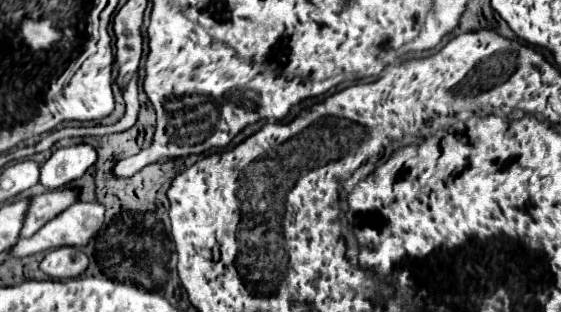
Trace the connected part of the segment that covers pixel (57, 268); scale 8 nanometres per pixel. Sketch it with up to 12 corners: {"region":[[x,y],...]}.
{"region":[[56,248],[40,270],[50,278],[78,278],[88,256],[78,248]]}

